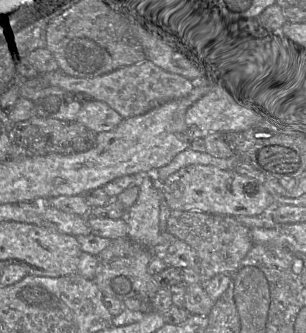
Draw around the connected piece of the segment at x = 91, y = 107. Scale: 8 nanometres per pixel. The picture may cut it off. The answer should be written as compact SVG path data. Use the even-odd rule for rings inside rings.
M87 100L77 114L76 121L96 134L113 130L123 118L109 105L98 100Z

